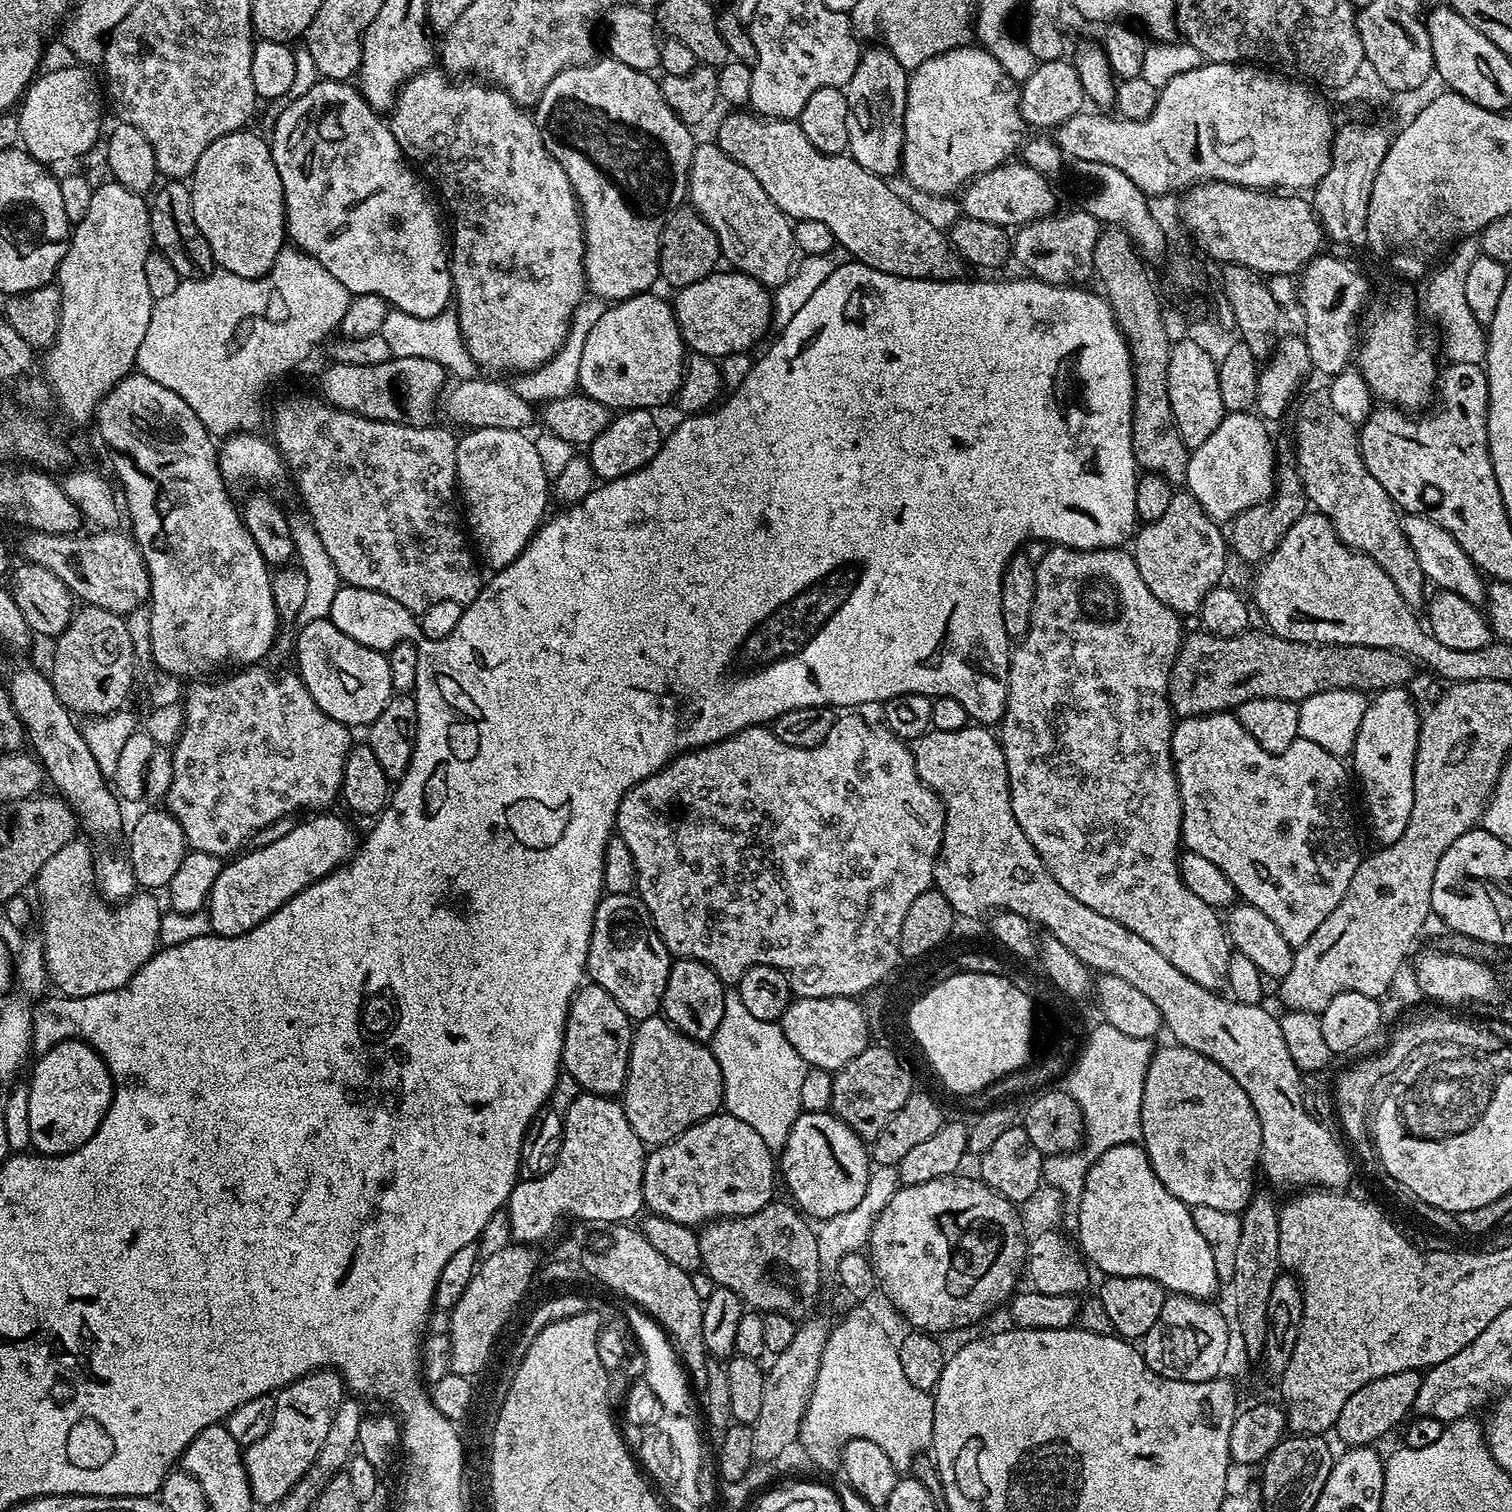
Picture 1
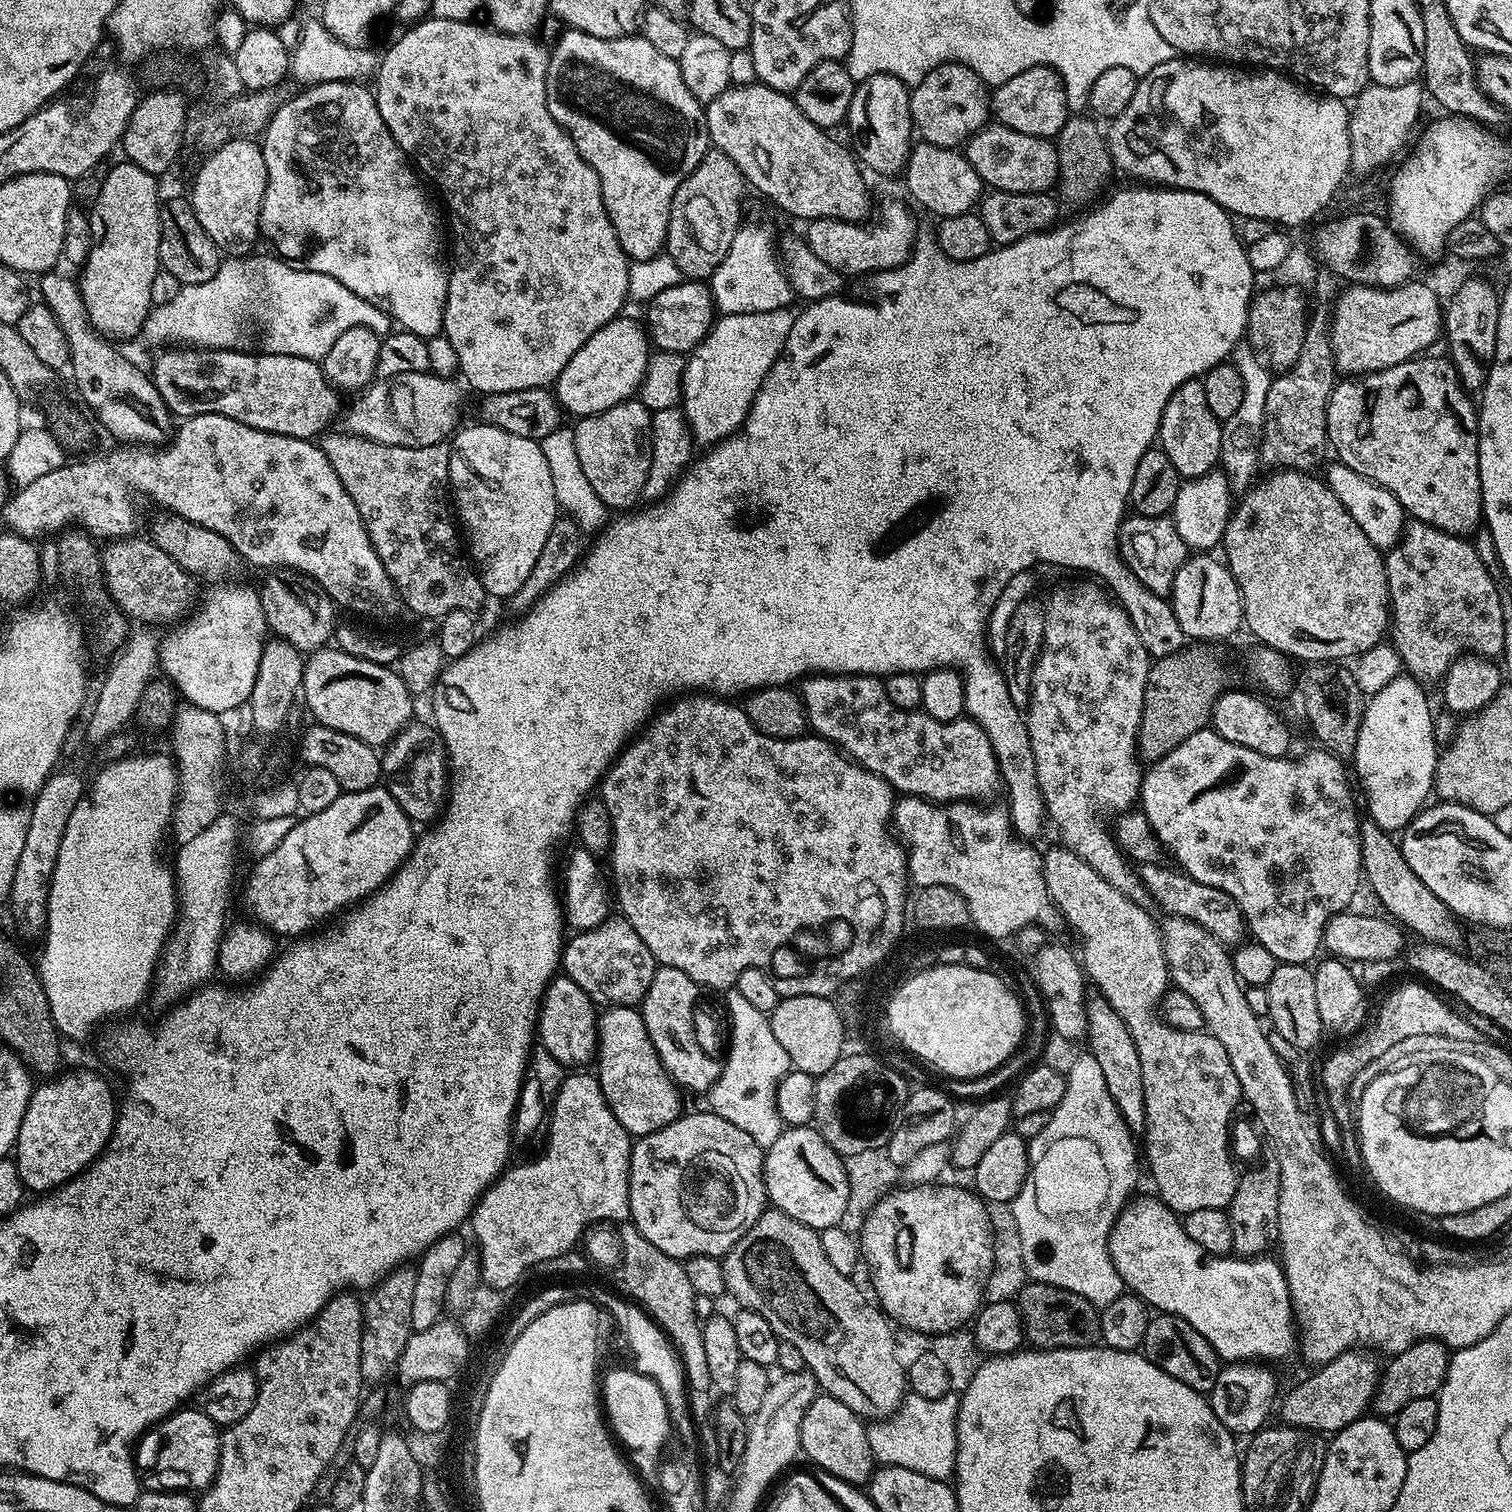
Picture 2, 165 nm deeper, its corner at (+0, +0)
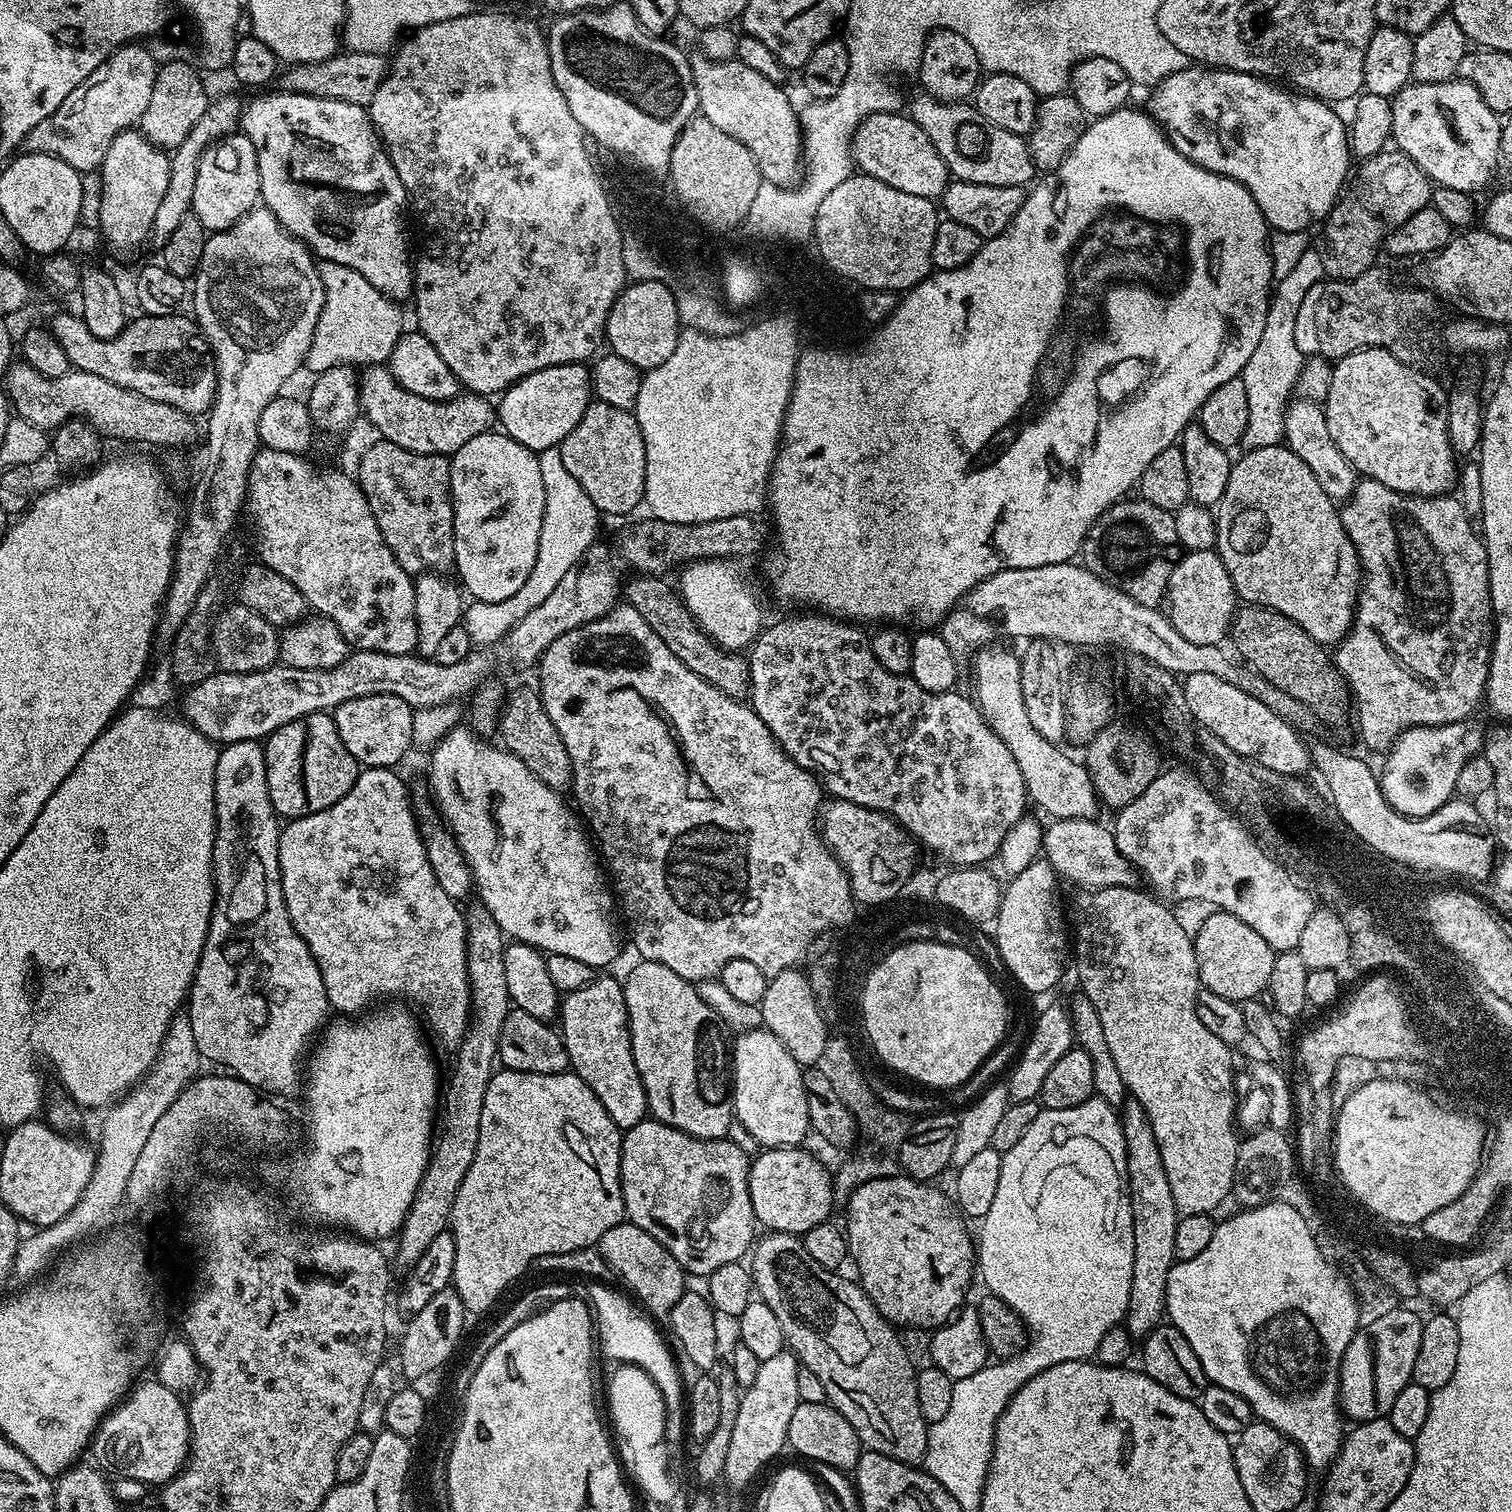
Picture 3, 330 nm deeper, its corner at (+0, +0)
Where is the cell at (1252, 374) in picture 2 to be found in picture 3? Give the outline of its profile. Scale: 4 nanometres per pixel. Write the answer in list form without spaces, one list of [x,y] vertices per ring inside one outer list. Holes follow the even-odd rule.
[[[1314,248],[1307,249],[1288,275],[1280,278],[1274,286],[1269,299],[1266,325],[1257,349],[1250,354],[1246,366],[1238,379],[1246,389],[1249,403],[1249,417],[1243,432],[1241,445],[1252,451],[1263,446],[1283,443],[1285,430],[1285,410],[1291,392],[1297,387],[1298,378],[1306,358],[1294,342],[1294,324],[1297,322],[1298,309],[1312,286],[1321,283],[1325,277],[1321,253]]]

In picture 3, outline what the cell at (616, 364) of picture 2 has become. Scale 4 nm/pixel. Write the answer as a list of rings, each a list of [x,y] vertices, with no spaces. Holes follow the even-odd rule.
[[[587,363],[559,364],[526,374],[526,378],[514,382],[505,392],[499,393],[494,416],[499,427],[510,438],[514,438],[514,442],[539,454],[547,448],[560,445],[566,434],[578,426],[593,396],[592,374]]]

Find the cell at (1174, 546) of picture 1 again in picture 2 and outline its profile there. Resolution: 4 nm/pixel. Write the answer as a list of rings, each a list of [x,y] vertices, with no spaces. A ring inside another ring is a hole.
[[[1129,515],[1120,524],[1120,556],[1130,570],[1151,590],[1153,597],[1168,598],[1172,595],[1175,575],[1190,556],[1190,549],[1182,542],[1175,524],[1168,516]]]

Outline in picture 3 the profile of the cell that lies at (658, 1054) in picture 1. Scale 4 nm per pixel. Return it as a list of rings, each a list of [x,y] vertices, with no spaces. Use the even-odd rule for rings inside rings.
[[[608,974],[597,975],[589,984],[563,997],[558,1013],[558,1031],[564,1038],[571,1071],[594,1090],[613,1122],[622,1130],[638,1126],[648,1115],[646,1090],[634,1066],[626,1014],[624,985]]]

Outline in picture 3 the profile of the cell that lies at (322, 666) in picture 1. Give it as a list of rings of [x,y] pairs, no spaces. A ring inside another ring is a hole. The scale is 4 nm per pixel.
[[[374,694],[342,702],[334,709],[336,729],[357,764],[364,768],[395,769],[396,763],[407,754],[412,742],[412,709],[394,694]]]

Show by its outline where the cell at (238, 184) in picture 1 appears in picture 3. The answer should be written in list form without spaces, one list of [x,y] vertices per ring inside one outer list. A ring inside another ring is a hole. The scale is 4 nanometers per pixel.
[[[231,134],[207,147],[197,164],[197,177],[191,215],[202,222],[209,233],[221,232],[238,218],[242,218],[260,200],[260,179],[258,178],[258,154],[254,142],[243,134]]]

